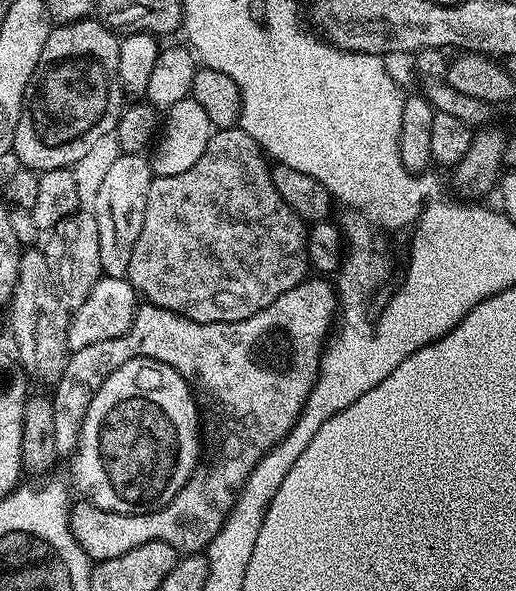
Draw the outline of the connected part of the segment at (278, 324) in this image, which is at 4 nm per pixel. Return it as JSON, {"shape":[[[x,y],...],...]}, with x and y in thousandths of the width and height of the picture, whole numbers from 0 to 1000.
{"shape":[[[599,469],[589,479],[556,489],[548,503],[533,503],[517,523],[502,523],[486,536],[453,547],[388,547],[370,543],[335,526],[281,509],[267,518],[254,543],[254,557],[238,570],[215,570],[215,577],[184,577],[163,591],[140,596],[128,611],[128,623],[110,648],[101,650],[99,673],[107,699],[107,753],[112,772],[134,773],[149,760],[149,748],[161,726],[161,706],[169,706],[169,685],[176,672],[207,645],[223,624],[246,618],[256,607],[298,607],[331,618],[374,662],[386,697],[386,729],[393,748],[386,756],[382,788],[366,812],[339,834],[322,858],[289,865],[281,871],[248,871],[202,865],[171,848],[143,849],[134,866],[134,887],[149,920],[171,936],[174,948],[194,949],[215,942],[238,942],[252,929],[269,929],[285,915],[316,915],[345,936],[390,936],[405,917],[432,895],[436,878],[459,853],[459,839],[475,826],[483,802],[494,787],[539,746],[576,716],[603,658],[614,643],[614,623],[622,618],[622,596],[632,592],[641,555],[655,531],[653,494],[647,481],[630,469]]]}

